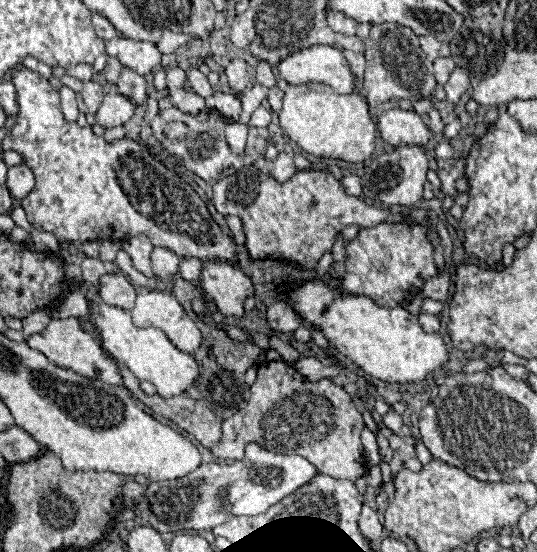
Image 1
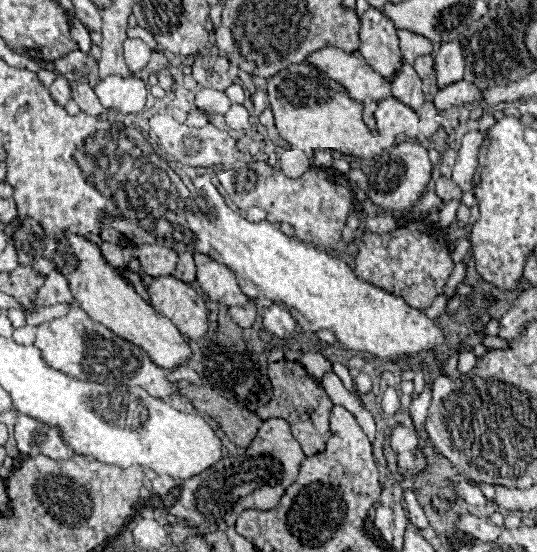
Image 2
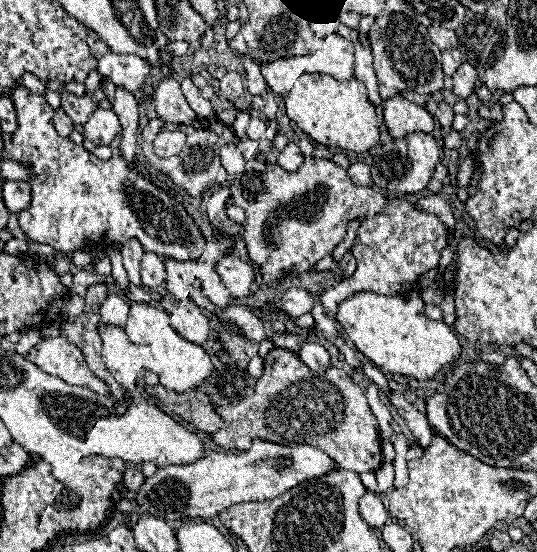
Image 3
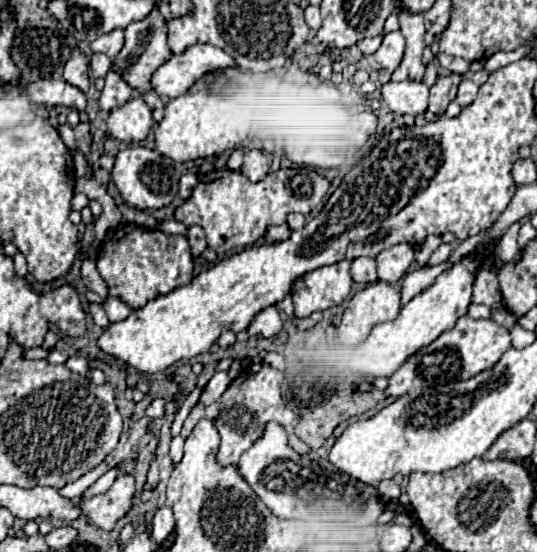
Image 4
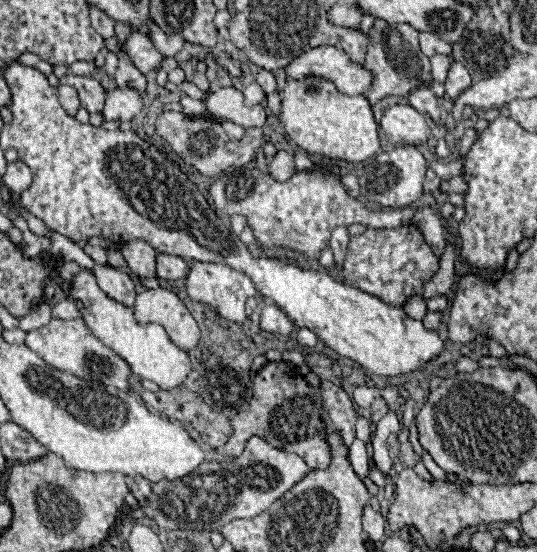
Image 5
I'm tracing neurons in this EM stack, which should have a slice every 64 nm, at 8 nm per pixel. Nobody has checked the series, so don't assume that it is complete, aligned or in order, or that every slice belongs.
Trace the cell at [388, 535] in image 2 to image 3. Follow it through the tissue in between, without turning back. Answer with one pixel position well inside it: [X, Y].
[372, 509]

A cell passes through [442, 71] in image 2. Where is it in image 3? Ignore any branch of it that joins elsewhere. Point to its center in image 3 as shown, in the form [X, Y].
[464, 79]

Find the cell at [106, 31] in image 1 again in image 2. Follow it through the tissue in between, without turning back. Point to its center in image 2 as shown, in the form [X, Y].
[86, 12]

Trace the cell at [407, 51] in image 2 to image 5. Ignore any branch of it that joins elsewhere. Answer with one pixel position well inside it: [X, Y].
[430, 45]

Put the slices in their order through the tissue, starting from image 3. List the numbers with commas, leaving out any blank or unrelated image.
3, 1, 5, 4, 2

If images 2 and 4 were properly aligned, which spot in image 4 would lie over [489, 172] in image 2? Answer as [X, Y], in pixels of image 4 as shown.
[58, 176]

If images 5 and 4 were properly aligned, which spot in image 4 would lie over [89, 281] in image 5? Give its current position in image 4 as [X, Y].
[447, 281]

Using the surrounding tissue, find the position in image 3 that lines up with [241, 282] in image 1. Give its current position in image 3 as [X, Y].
[248, 270]

